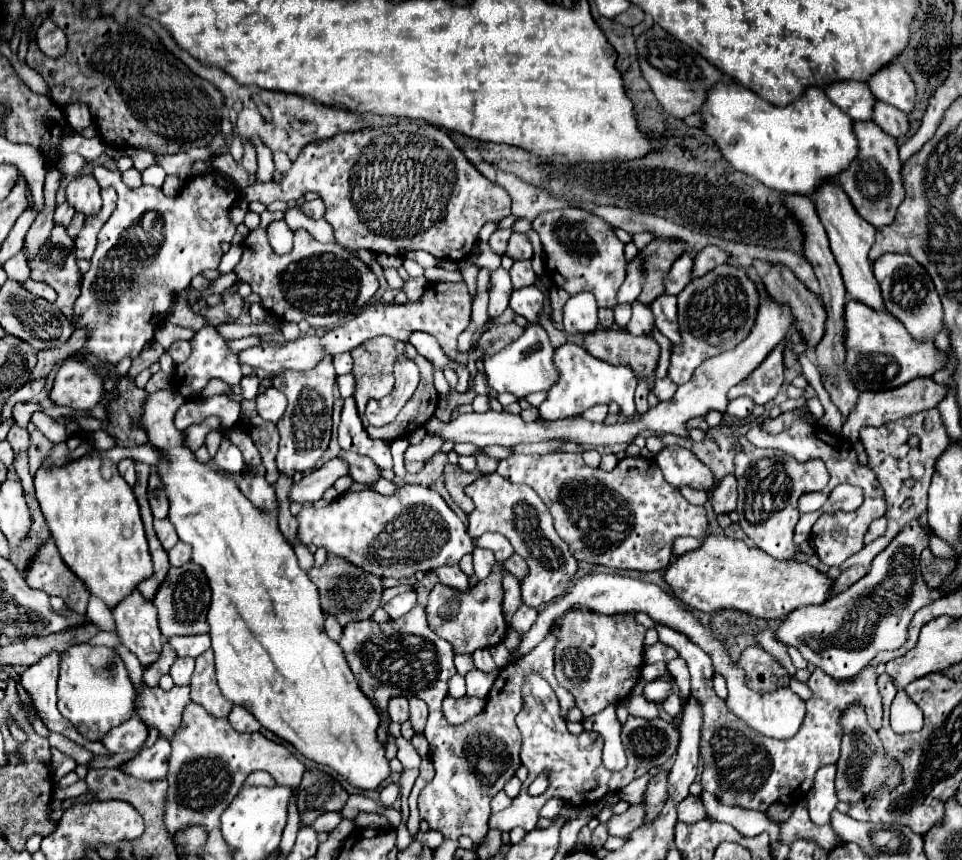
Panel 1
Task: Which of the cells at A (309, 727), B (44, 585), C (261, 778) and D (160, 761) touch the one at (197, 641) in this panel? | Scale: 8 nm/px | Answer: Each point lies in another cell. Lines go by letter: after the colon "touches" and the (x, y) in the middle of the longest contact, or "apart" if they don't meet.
A: touches (210, 639)
B: apart
C: apart
D: apart

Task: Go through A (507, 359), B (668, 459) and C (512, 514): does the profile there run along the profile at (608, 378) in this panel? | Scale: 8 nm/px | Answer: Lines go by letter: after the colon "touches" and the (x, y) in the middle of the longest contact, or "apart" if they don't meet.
A: touches (556, 369)
B: apart
C: apart

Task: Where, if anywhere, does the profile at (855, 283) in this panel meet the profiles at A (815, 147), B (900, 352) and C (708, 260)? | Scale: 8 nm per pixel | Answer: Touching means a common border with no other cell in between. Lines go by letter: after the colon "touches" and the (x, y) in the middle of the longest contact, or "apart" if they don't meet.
A: touches (822, 184)
B: touches (868, 306)
C: apart

